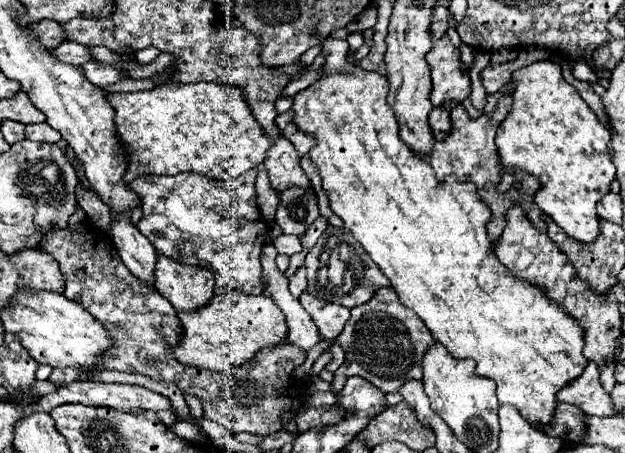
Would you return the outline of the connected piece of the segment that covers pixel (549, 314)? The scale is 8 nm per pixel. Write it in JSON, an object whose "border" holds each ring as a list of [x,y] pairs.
{"border":[[[332,37],[328,39],[322,39],[322,55],[326,55],[326,63],[322,65],[320,73],[324,77],[320,77],[318,81],[314,81],[310,87],[302,89],[300,93],[296,93],[292,97],[292,113],[294,113],[294,123],[300,131],[312,135],[316,139],[316,147],[312,147],[312,151],[308,153],[310,161],[316,165],[318,169],[318,175],[322,179],[322,189],[324,193],[328,195],[330,199],[330,207],[336,215],[342,217],[344,221],[344,227],[348,231],[352,231],[352,235],[356,237],[356,241],[362,243],[364,251],[372,257],[372,261],[382,269],[382,273],[390,279],[394,291],[398,293],[400,301],[410,307],[422,321],[424,325],[432,331],[432,335],[442,341],[446,345],[446,349],[460,357],[460,359],[474,359],[476,361],[476,375],[482,375],[482,377],[488,377],[492,381],[496,381],[498,389],[496,389],[496,395],[498,395],[498,401],[500,403],[510,403],[514,405],[524,419],[528,419],[532,425],[536,423],[548,423],[552,419],[552,411],[556,407],[556,393],[566,385],[570,383],[572,379],[580,377],[582,369],[586,367],[586,357],[582,355],[582,347],[584,347],[584,341],[582,341],[582,335],[584,335],[584,329],[570,317],[566,315],[556,303],[548,301],[542,291],[526,281],[520,281],[516,277],[512,277],[506,267],[498,261],[498,257],[494,255],[494,247],[492,247],[492,241],[488,239],[486,235],[486,223],[490,221],[490,209],[486,203],[482,203],[476,195],[476,187],[472,183],[460,183],[454,175],[446,177],[442,183],[434,177],[432,173],[432,167],[430,163],[422,161],[418,155],[412,153],[412,149],[408,149],[402,139],[398,137],[398,123],[396,123],[396,117],[392,113],[392,109],[388,107],[386,103],[386,93],[388,93],[388,81],[384,75],[380,73],[370,73],[370,71],[364,71],[360,65],[354,65],[354,63],[348,63],[348,43],[346,41],[334,41]]]}

